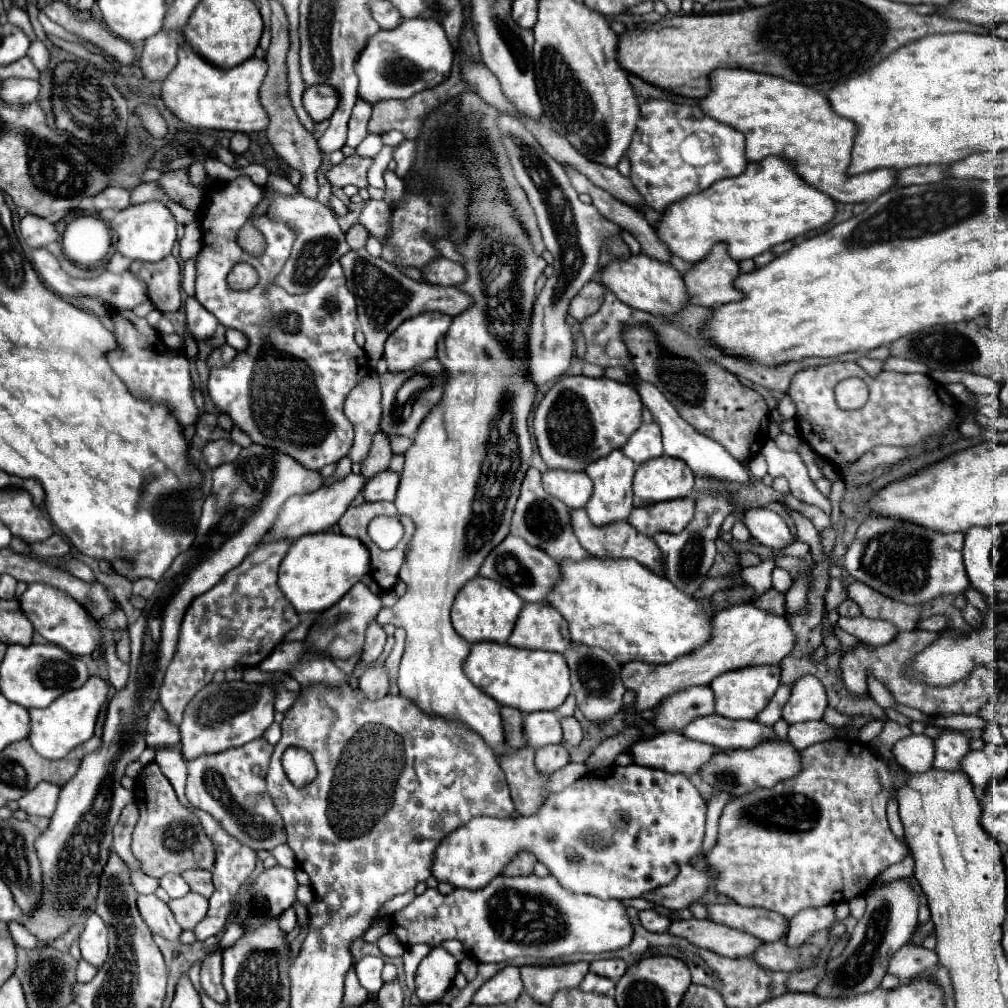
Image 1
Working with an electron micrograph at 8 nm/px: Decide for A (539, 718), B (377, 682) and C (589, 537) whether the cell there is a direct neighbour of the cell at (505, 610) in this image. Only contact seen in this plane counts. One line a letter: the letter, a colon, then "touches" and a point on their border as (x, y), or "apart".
A: apart
B: apart
C: apart

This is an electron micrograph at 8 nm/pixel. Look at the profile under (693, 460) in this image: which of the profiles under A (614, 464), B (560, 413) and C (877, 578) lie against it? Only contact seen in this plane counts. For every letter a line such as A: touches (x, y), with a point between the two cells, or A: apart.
A: apart
B: touches (639, 394)
C: apart

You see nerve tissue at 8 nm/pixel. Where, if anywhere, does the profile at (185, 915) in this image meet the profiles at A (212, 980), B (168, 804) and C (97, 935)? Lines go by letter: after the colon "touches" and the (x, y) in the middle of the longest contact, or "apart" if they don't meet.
A: apart
B: touches (199, 894)
C: apart

